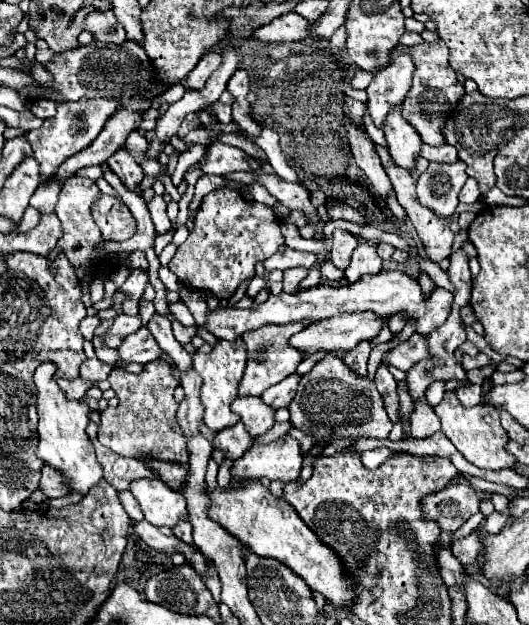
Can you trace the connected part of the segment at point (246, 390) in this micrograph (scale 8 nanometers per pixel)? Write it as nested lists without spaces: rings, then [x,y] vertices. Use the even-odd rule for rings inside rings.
[[[286,323],[286,325],[266,325],[260,327],[258,331],[250,331],[246,335],[242,335],[246,349],[248,349],[248,365],[244,371],[244,379],[240,383],[240,395],[262,395],[264,389],[272,387],[274,383],[280,383],[282,379],[286,379],[288,375],[296,373],[298,363],[304,359],[302,351],[290,347],[288,339],[296,333],[306,329],[310,323]],[[266,349],[264,353],[258,353]]]

